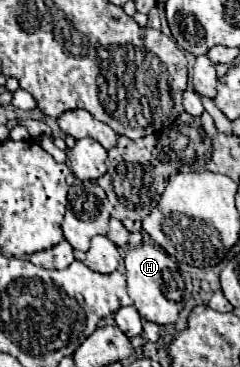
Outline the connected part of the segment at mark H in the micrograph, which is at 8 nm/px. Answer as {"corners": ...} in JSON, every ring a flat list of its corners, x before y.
{"corners":[[143,243,127,251,125,269,127,269,129,297,133,299,139,315,159,325,175,323,179,315,179,305,183,307,183,293,187,289,185,277,179,271,179,261,173,259,173,255,169,255,165,249]]}

